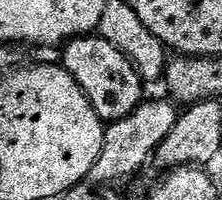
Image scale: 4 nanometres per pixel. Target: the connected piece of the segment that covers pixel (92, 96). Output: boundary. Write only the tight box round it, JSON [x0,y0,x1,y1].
[61,34,143,122]

